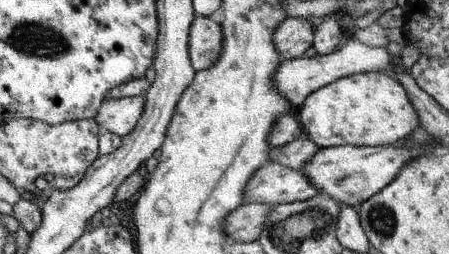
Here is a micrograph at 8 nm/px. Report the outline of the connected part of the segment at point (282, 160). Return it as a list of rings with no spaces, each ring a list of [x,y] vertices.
[[[301,135],[283,146],[277,148],[271,146],[268,150],[268,161],[299,171],[304,163],[310,162],[312,155],[316,153],[318,148],[314,142]]]

